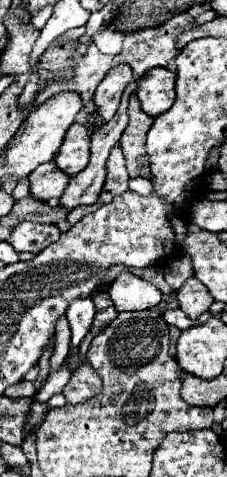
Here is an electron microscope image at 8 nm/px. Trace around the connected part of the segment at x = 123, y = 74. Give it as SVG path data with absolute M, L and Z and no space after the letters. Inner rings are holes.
M119 65L115 67L113 71L109 71L109 75L99 83L97 91L95 91L95 123L97 125L103 125L107 123L117 107L119 107L119 101L121 101L121 95L127 87L127 83L133 81L133 71L129 65Z

